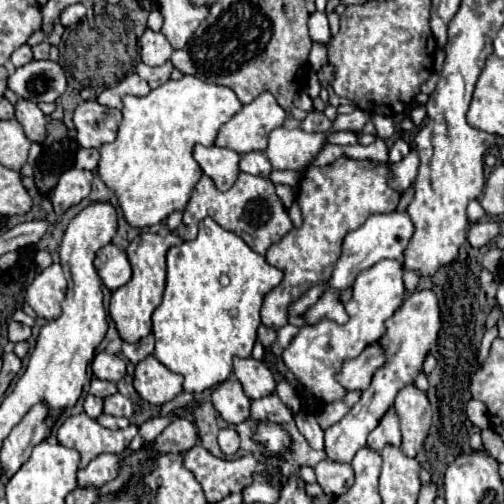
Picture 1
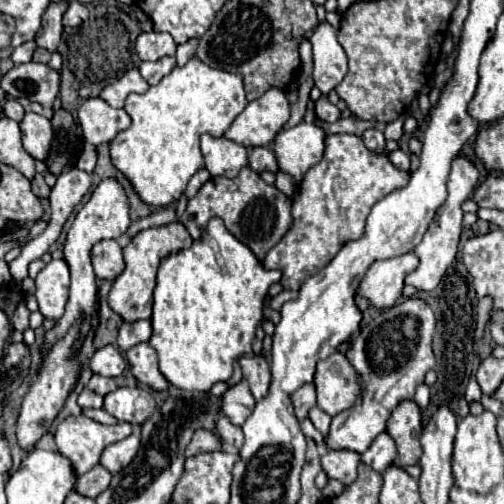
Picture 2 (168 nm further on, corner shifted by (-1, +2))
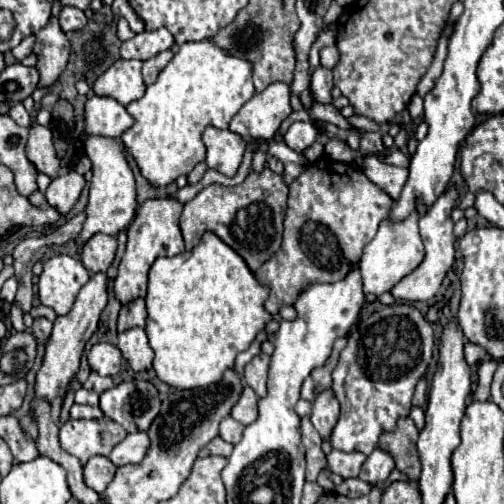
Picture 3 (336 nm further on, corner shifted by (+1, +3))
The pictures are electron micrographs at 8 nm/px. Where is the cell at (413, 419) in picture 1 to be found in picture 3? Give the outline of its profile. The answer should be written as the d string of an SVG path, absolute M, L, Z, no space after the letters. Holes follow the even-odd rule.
M404 416L398 420L398 426L394 432L382 432L380 444L378 444L388 454L392 454L396 468L400 472L408 474L412 480L418 480L418 476L420 476L416 440L418 440L418 428L414 426L412 418Z

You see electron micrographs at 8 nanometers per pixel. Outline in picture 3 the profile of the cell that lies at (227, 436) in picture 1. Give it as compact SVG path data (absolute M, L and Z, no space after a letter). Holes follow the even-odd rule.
M226 416L220 422L220 438L224 438L230 444L236 444L242 438L242 430L244 430L244 426L240 422L236 422L234 418L230 418L230 416Z

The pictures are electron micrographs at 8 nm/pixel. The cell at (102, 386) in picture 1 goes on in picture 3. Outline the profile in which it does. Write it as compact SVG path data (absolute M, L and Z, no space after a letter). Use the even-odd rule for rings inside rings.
M92 372L92 374L88 376L88 380L84 382L84 388L86 388L86 390L94 390L94 392L98 392L98 394L102 394L104 390L108 390L108 388L112 388L112 386L114 386L112 378L104 378L104 376L96 374L96 372Z

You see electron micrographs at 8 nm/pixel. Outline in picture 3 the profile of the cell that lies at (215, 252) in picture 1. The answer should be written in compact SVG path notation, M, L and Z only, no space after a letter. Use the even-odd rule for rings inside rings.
M206 232L196 248L180 256L158 258L150 268L148 294L146 294L146 336L154 350L154 372L162 382L178 390L204 388L218 382L228 368L234 366L238 352L244 352L256 334L264 330L272 316L264 310L268 288L262 286L244 258L222 242L214 232Z

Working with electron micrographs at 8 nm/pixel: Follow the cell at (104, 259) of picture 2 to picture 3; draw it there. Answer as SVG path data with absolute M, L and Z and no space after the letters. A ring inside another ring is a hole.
M96 234L92 236L92 240L88 240L88 244L84 244L80 260L88 272L98 274L110 268L114 254L116 254L116 238L108 234Z

